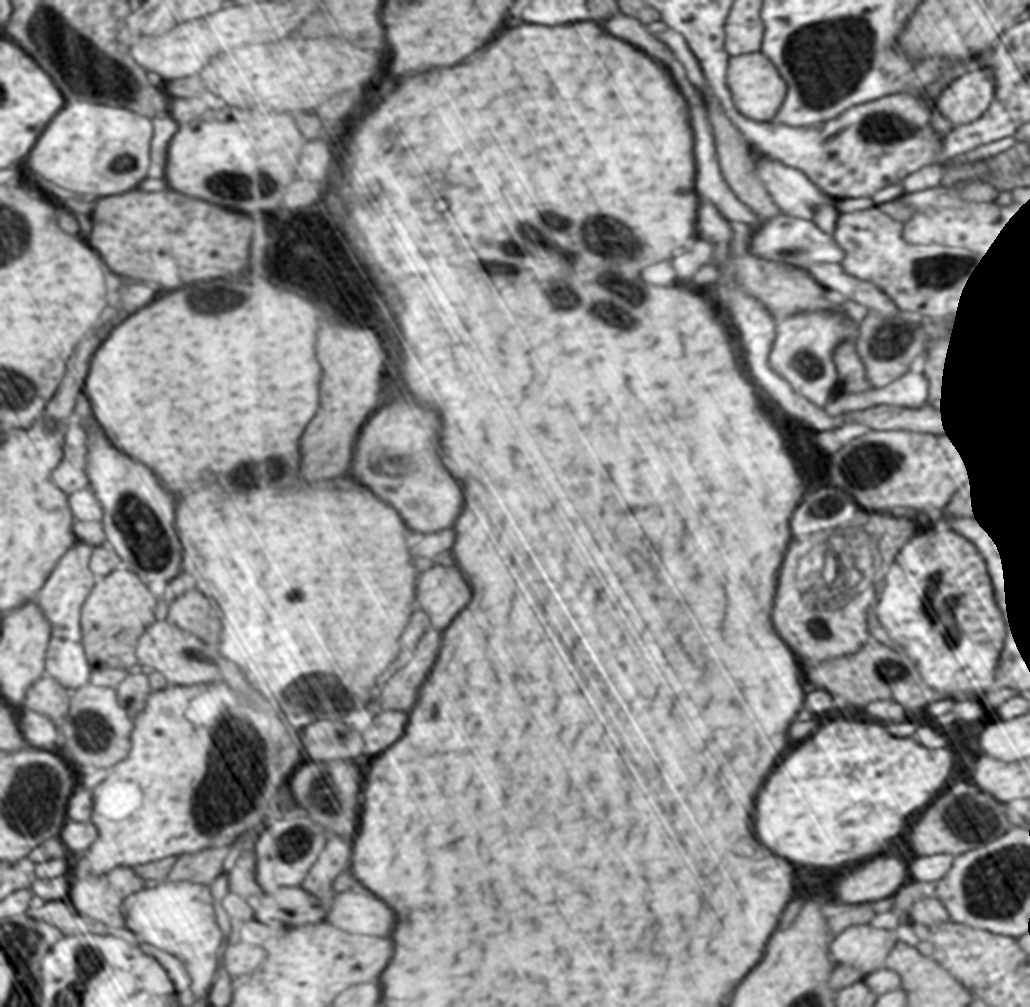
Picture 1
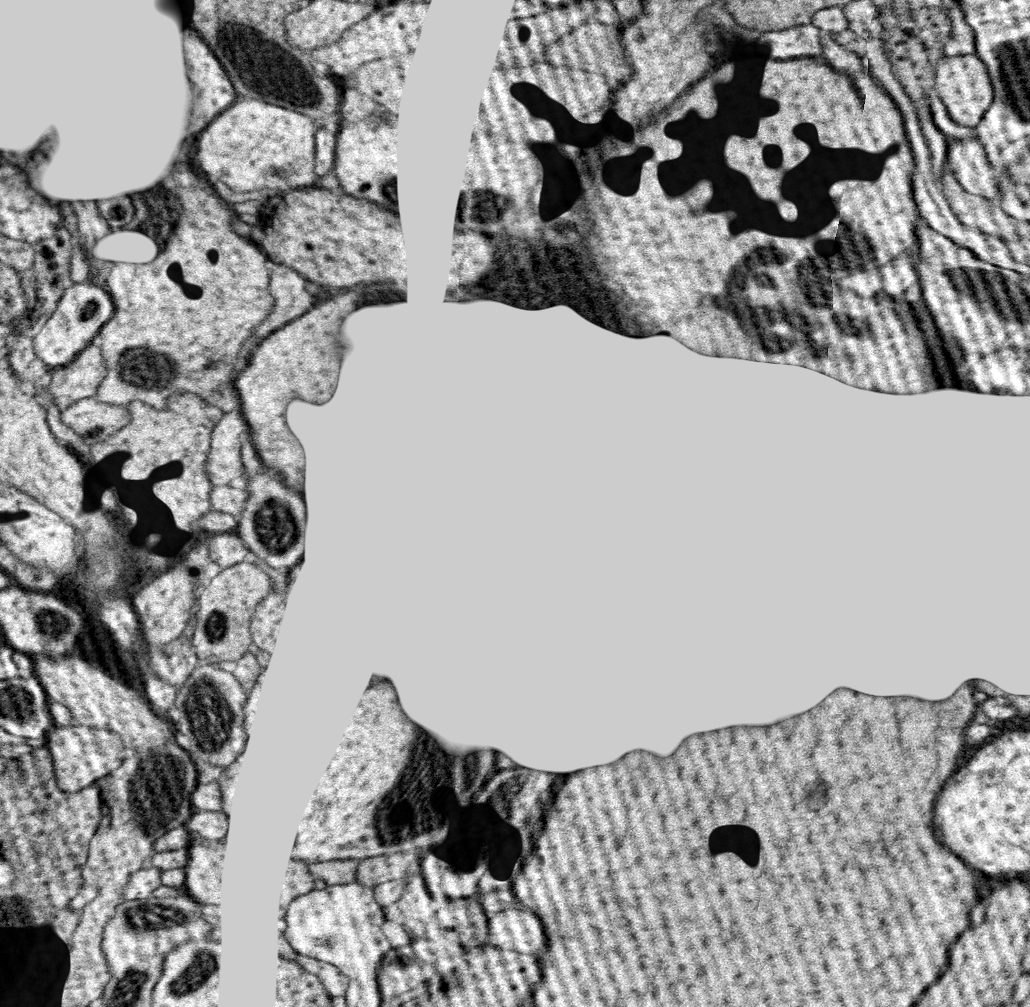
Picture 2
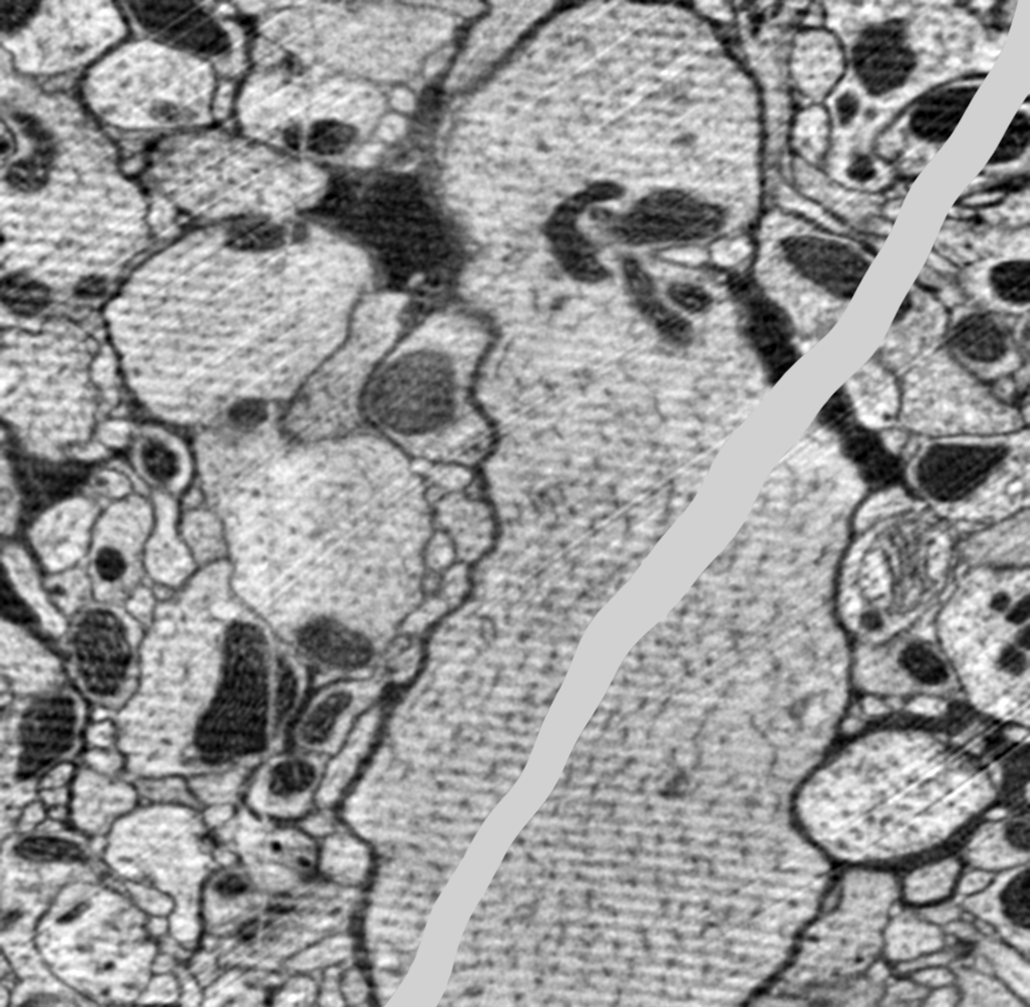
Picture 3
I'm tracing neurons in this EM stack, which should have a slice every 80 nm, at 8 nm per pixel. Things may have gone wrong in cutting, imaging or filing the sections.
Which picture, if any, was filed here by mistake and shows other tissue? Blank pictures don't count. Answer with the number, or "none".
none

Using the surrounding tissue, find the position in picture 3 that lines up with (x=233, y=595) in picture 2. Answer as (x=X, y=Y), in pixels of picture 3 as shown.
(x=123, y=531)

